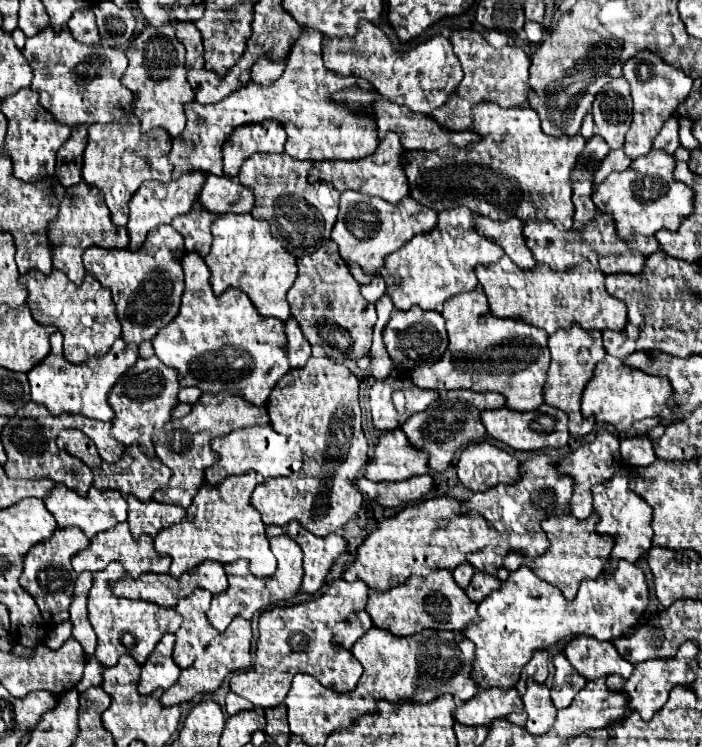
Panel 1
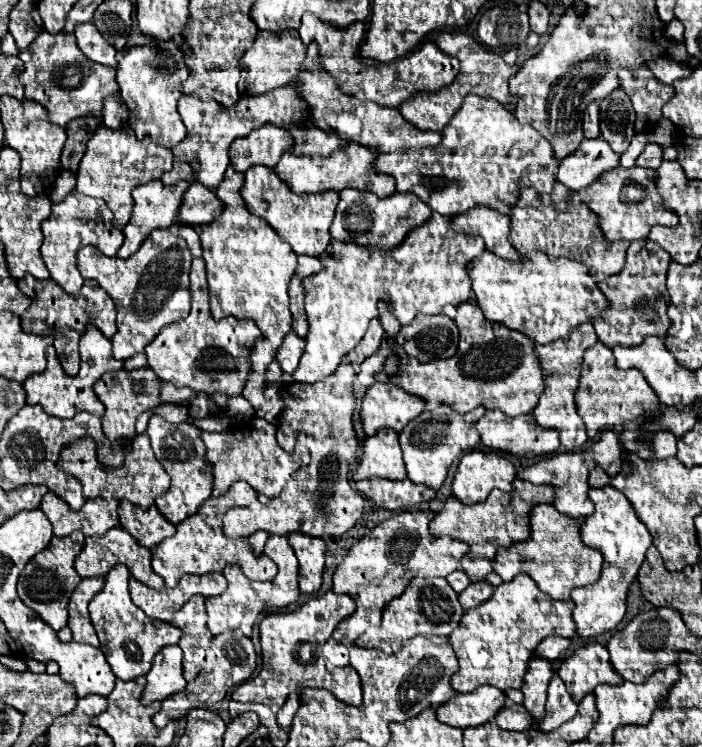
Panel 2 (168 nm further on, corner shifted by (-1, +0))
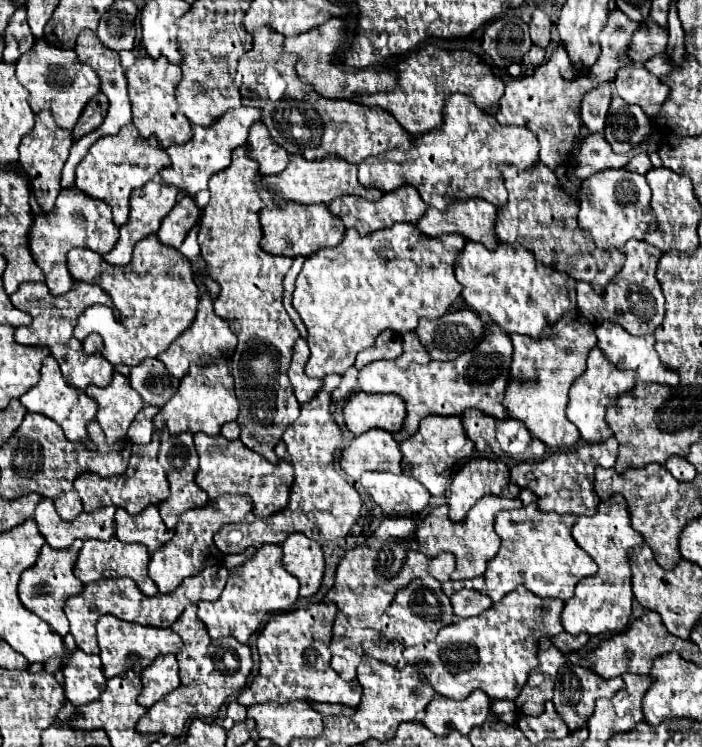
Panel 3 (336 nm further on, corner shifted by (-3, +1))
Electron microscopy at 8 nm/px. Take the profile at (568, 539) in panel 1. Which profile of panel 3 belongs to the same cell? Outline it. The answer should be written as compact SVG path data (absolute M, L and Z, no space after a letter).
M537 503L497 513L495 533L501 537L501 549L495 559L487 563L487 595L499 601L517 585L525 585L537 597L559 597L563 601L573 597L575 583L597 571L597 563L571 537L575 519L575 515L539 511Z

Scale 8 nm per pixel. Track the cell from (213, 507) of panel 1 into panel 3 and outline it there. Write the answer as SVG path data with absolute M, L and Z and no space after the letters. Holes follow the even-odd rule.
M225 495L217 501L207 503L205 507L191 509L181 515L171 543L161 547L149 561L149 577L157 583L159 593L171 593L175 587L181 585L181 581L185 577L197 575L205 567L223 565L223 553L217 551L217 547L213 543L213 535L219 531L219 527L223 527L227 523L235 523L231 513L233 515L235 513L251 513L251 501L241 495ZM229 509L233 509L233 511L229 511Z

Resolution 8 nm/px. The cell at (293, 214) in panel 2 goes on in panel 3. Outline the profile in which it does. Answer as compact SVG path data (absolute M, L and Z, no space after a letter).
M263 177L257 183L259 187L259 195L265 203L265 207L259 211L259 221L263 227L263 239L261 239L261 247L269 253L277 253L277 255L287 255L287 257L309 257L319 249L325 247L335 247L343 235L345 235L345 227L341 223L341 219L337 215L329 213L329 207L303 207L301 203L277 203L275 191L271 191L269 187L263 185Z

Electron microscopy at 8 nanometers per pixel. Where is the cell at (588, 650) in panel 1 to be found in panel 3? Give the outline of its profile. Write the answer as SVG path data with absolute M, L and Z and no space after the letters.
M565 663L557 673L553 703L555 703L555 709L559 711L559 715L563 717L563 721L567 723L567 727L571 731L575 731L575 729L583 727L583 723L591 717L591 713L595 709L595 701L599 697L613 697L615 691L619 691L619 689L623 689L623 679L607 679L605 681L601 675L597 675L595 671L591 671L587 667Z

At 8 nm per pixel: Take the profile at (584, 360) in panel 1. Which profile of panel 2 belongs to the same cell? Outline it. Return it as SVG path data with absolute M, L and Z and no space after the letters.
M591 322L579 324L569 334L571 334L569 340L555 340L553 344L545 344L545 346L533 344L541 372L543 372L543 380L545 380L545 392L539 396L539 402L533 408L533 416L541 428L553 428L559 432L559 442L563 450L581 450L583 444L587 442L587 432L585 432L585 424L581 424L581 418L577 416L573 396L579 382L583 352L597 342L597 336L593 332Z

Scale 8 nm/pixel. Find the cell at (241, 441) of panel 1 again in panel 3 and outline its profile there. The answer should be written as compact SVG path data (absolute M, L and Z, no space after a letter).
M195 433L195 447L199 453L199 469L195 483L207 491L211 499L221 495L249 495L255 505L257 517L269 517L287 505L289 489L293 483L293 467L281 459L277 463L267 461L263 455L245 447L241 439L227 441L223 435Z

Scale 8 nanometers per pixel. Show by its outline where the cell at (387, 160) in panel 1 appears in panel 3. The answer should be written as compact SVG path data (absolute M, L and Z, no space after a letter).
M291 155L289 165L281 173L265 177L263 183L277 191L277 199L297 201L303 205L331 203L335 197L345 193L355 193L359 197L365 197L367 201L377 201L383 197L383 191L375 187L363 187L357 179L357 165L347 163L347 159L339 159L337 155L327 155L325 159L319 159L319 161L307 161L301 155Z

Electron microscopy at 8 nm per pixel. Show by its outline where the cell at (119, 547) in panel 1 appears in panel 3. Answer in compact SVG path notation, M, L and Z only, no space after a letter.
M111 537L109 541L87 539L79 551L79 559L75 563L73 573L81 579L83 585L105 577L131 577L145 595L157 595L159 589L155 587L155 581L147 575L147 565L149 565L149 553L141 543L119 543L119 539L115 537Z

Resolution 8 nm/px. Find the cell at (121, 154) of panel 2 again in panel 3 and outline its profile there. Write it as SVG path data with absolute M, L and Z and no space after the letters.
M123 133L105 135L97 139L85 159L77 165L77 181L75 185L87 193L89 197L103 199L113 209L113 221L121 227L129 219L129 195L135 187L143 187L143 183L159 177L159 171L167 167L171 159L167 159L167 151L157 147L151 141L139 141L129 145Z

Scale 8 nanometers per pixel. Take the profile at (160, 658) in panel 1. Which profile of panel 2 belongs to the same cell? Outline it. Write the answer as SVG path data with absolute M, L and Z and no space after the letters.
M169 646L157 652L153 658L153 666L149 670L147 686L143 690L141 702L151 704L155 700L165 700L181 690L185 690L187 682L183 678L183 668L181 668L181 648L179 646Z

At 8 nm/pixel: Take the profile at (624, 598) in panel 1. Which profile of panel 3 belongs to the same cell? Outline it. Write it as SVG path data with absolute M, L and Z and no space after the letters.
M519 585L483 615L461 619L455 625L443 627L433 641L409 647L397 667L429 661L431 667L423 669L423 677L437 693L449 699L465 699L475 689L485 691L491 699L515 699L527 683L531 669L539 665L537 641L563 631L561 611L561 599L539 599L537 595L531 595L527 587Z

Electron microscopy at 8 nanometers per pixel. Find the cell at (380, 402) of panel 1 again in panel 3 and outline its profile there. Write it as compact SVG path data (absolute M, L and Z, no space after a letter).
M357 391L345 403L343 415L347 427L355 435L375 427L399 433L403 419L407 417L407 409L403 407L403 399L399 399L399 395L367 395L365 391Z

